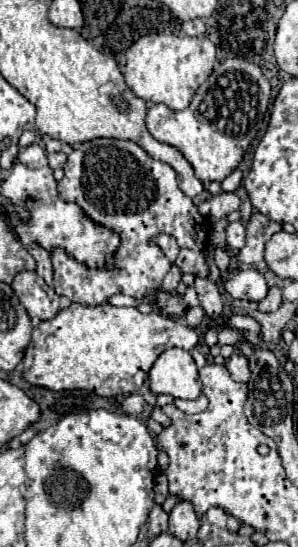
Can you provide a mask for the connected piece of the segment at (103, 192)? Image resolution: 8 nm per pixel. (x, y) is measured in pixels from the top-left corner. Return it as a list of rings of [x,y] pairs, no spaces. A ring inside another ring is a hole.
[[[96,138],[76,144],[64,164],[64,178],[58,184],[58,192],[64,200],[76,202],[88,218],[112,228],[122,238],[112,270],[88,270],[86,266],[76,264],[64,250],[56,248],[52,252],[52,266],[54,290],[58,296],[66,296],[82,306],[104,304],[114,294],[128,294],[142,300],[148,290],[162,286],[170,268],[162,248],[150,244],[158,234],[176,238],[180,246],[176,266],[180,266],[182,272],[208,276],[204,258],[204,242],[208,236],[204,222],[208,221],[198,214],[197,206],[178,188],[176,172],[168,164],[150,158],[138,144],[114,138]]]

